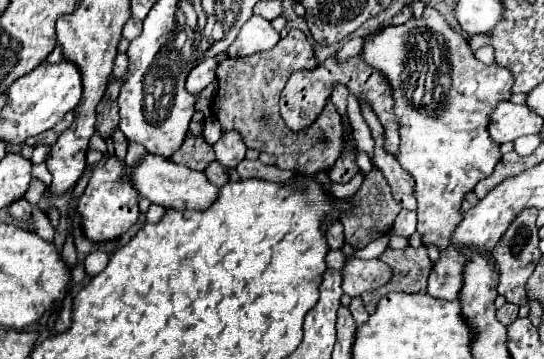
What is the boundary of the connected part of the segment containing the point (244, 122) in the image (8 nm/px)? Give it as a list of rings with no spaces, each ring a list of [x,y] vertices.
[[[290,30],[288,36],[280,38],[270,50],[220,62],[216,72],[218,94],[212,102],[212,112],[224,130],[238,130],[248,148],[276,156],[276,166],[282,170],[294,170],[300,174],[330,170],[344,146],[341,117],[333,103],[328,100],[310,128],[300,132],[290,130],[278,112],[278,98],[288,76],[294,70],[314,70],[316,66],[318,60],[306,34],[302,30]]]

